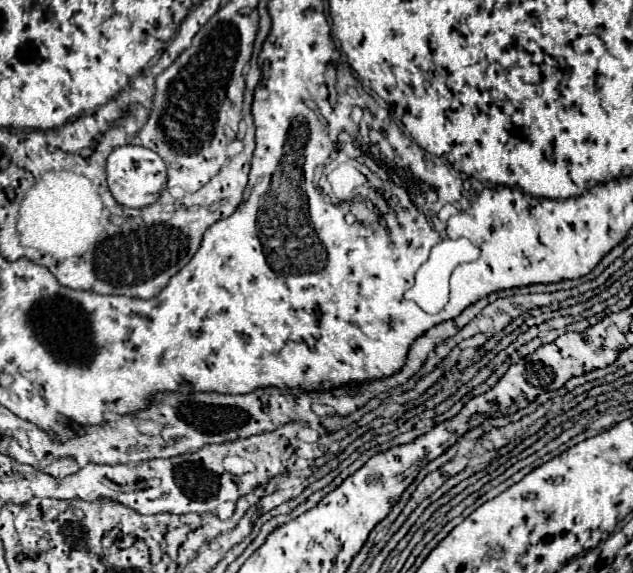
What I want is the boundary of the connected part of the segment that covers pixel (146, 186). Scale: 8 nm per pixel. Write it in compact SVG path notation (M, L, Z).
M120 146L108 156L108 188L112 196L128 208L144 208L156 202L166 184L166 166L160 156L142 146Z

